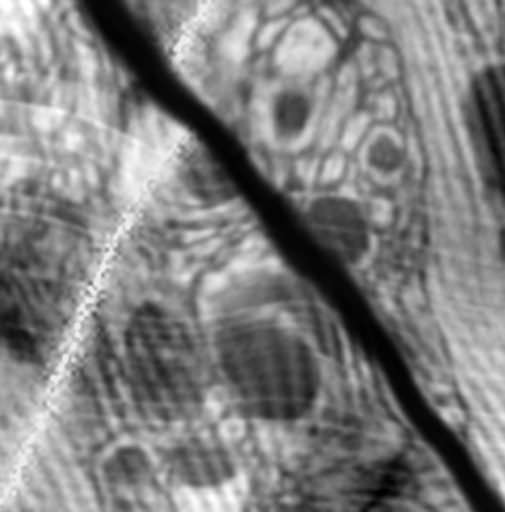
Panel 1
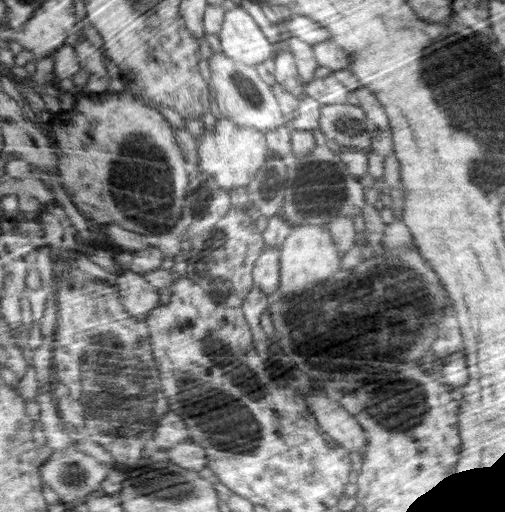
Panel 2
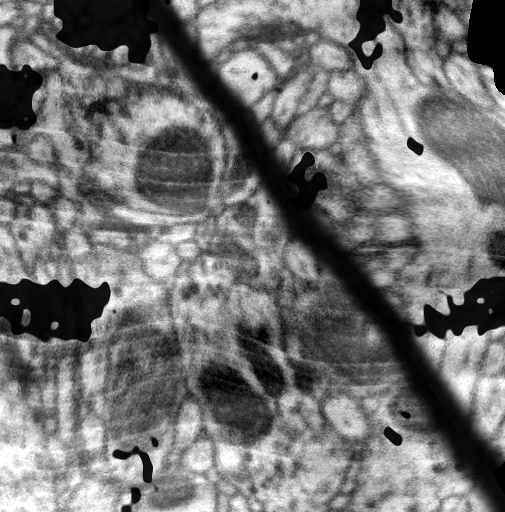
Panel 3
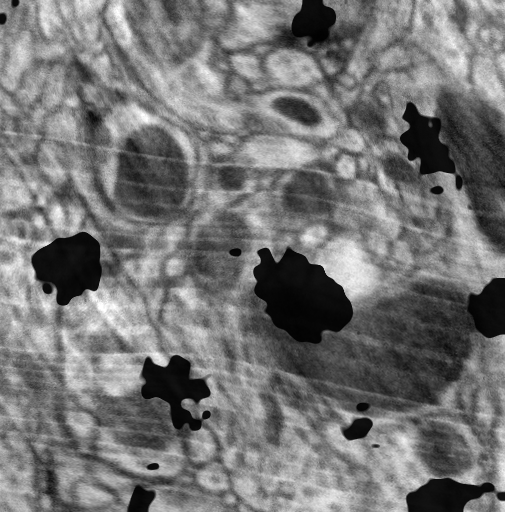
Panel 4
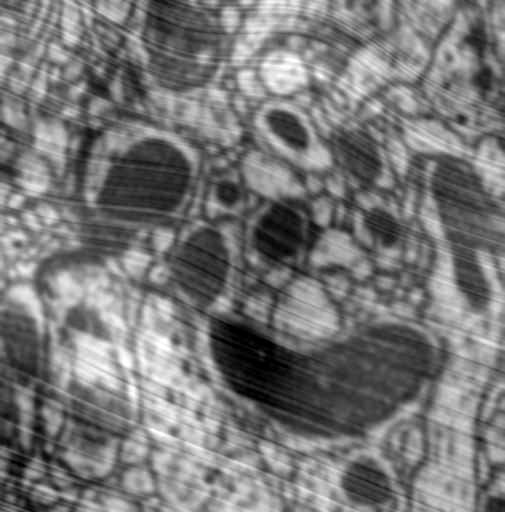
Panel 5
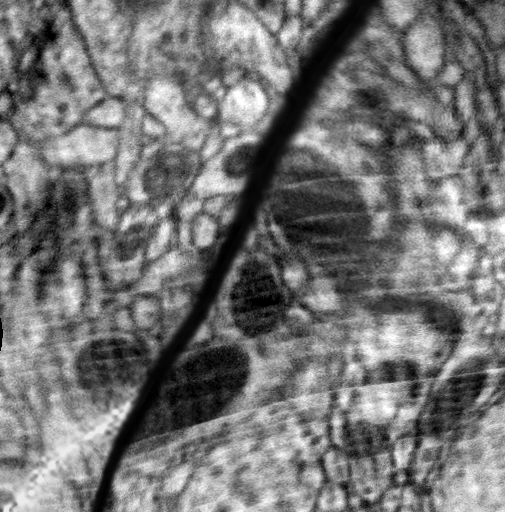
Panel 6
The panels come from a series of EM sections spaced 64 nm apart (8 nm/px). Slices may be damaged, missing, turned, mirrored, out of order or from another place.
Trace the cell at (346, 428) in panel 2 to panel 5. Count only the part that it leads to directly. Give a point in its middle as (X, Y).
(279, 461)

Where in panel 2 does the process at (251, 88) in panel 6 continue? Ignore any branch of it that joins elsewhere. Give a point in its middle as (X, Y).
(242, 37)

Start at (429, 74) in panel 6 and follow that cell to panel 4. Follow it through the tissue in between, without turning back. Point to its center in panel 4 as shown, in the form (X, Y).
(49, 23)

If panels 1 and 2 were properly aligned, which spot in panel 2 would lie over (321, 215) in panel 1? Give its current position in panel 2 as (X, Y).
(305, 178)

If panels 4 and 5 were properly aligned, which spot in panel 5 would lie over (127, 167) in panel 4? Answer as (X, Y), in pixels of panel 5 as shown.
(118, 179)

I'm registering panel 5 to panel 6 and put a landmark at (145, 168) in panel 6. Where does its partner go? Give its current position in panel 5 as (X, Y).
(381, 154)

